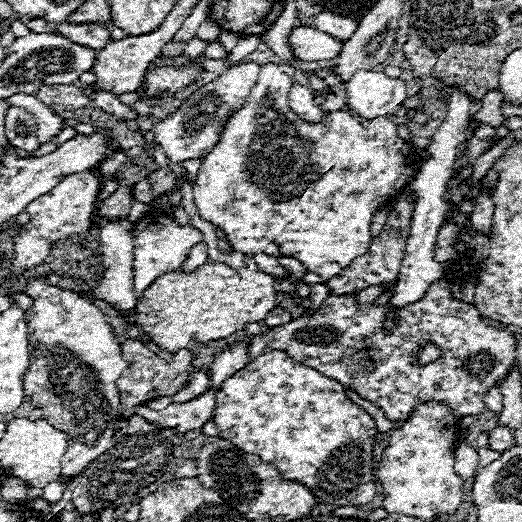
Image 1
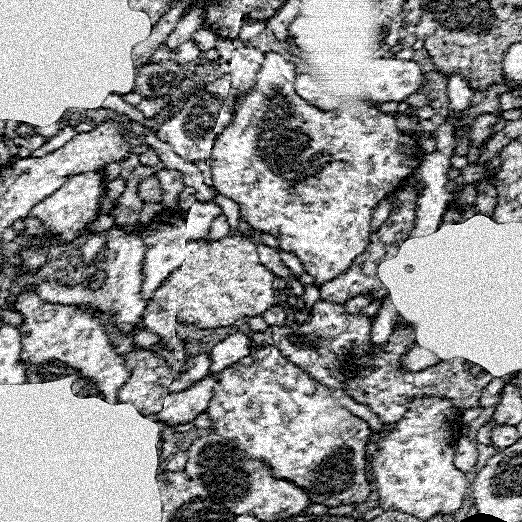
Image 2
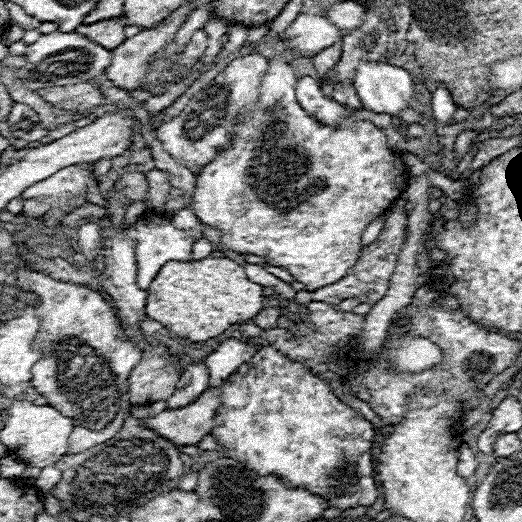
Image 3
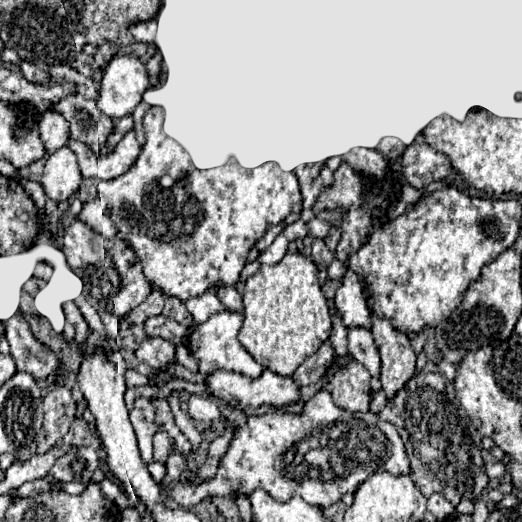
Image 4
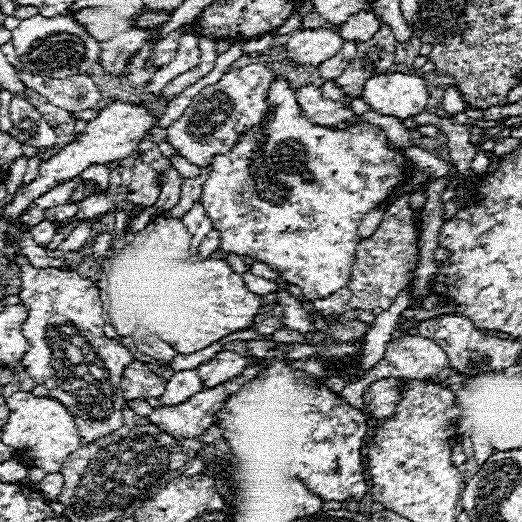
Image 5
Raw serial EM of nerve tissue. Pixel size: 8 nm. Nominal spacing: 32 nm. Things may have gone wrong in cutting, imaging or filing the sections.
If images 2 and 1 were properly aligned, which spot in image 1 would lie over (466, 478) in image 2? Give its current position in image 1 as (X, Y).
(466, 484)

